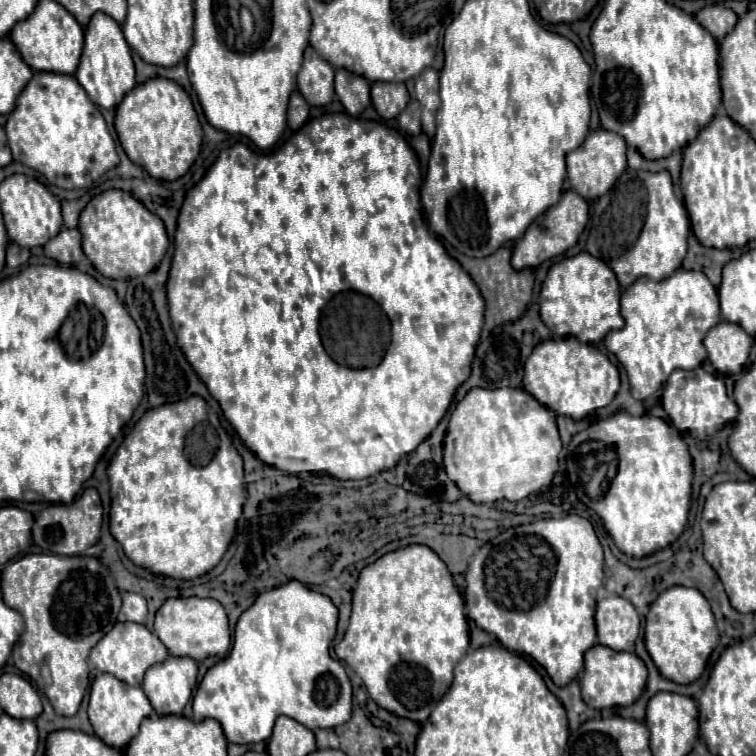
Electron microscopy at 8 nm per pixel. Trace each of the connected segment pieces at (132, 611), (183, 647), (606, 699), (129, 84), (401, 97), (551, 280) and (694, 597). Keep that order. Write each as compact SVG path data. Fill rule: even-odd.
M123 592L123 604L119 612L121 622L137 622L143 624L147 616L147 604L141 594L135 592Z
M169 598L155 614L155 634L167 646L171 656L189 656L203 660L207 656L225 656L231 646L227 614L215 598Z
M595 644L585 652L585 670L581 684L581 696L591 708L613 708L633 704L647 682L647 668L635 652L613 652L603 644Z
M95 12L85 26L85 46L75 78L85 88L87 96L101 108L115 108L123 96L137 84L131 48L121 32L121 24L105 12Z
M373 82L371 84L371 100L379 116L383 118L395 118L397 112L405 108L409 102L409 92L405 84L397 82Z
M589 252L565 258L553 264L541 284L539 292L539 314L547 328L559 336L575 336L581 342L597 344L609 330L623 328L625 320L619 314L621 286L613 270Z
M671 586L657 596L645 616L645 646L659 672L677 682L689 684L697 680L707 664L709 654L719 642L719 632L707 598L697 588Z

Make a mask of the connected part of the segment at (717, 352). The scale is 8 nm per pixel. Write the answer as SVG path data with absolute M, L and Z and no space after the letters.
M719 322L707 332L703 344L719 374L739 374L749 358L753 338L737 324Z

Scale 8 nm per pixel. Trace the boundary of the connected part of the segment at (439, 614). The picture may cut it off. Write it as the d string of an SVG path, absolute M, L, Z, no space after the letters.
M411 544L411 546L405 546L405 548L393 550L393 552L387 552L385 556L381 556L373 564L367 564L361 570L359 580L357 580L357 586L353 590L353 612L351 612L351 620L349 620L349 626L345 630L343 640L335 646L335 654L337 654L339 660L345 660L359 674L359 678L363 680L363 684L369 690L369 696L381 708L385 708L385 710L389 710L389 712L393 712L397 716L403 716L403 718L409 718L409 720L415 720L415 722L423 724L429 718L429 714L435 708L435 704L445 696L445 692L453 684L453 668L461 660L461 656L465 656L467 648L469 648L469 624L467 624L467 618L465 618L465 612L463 612L463 598L461 598L459 590L453 584L453 576L447 570L447 564L429 546L425 546L425 544Z

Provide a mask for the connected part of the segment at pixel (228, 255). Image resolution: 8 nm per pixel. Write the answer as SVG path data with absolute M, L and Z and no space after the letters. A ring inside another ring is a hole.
M337 112L309 120L277 152L253 152L237 142L223 150L205 178L187 192L177 220L175 254L167 280L169 316L185 320L185 348L181 348L185 358L189 360L189 348L197 352L197 360L189 360L189 364L219 402L239 438L261 462L293 474L325 472L339 480L361 480L389 470L431 434L447 412L455 390L469 378L483 326L483 296L461 264L431 236L423 218L419 184L417 156L397 130Z

